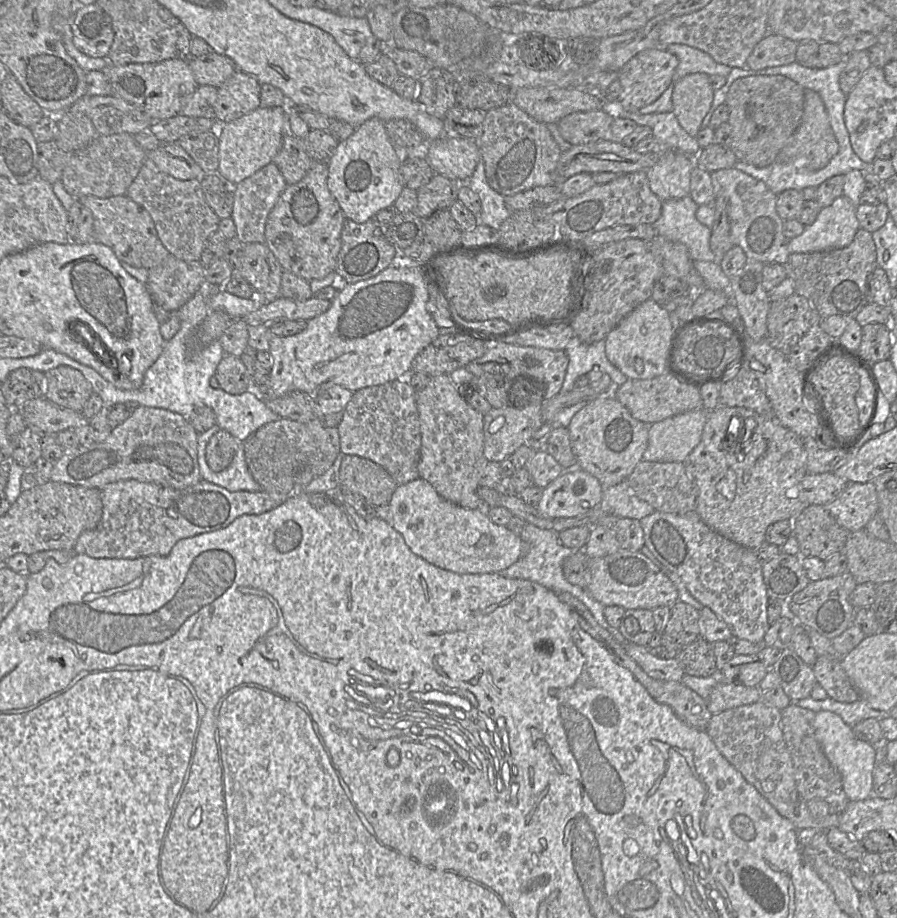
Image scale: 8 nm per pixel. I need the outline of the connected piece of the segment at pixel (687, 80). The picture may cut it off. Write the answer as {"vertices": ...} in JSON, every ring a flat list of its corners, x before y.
{"vertices":[[692,73,679,80,672,94,672,112,680,126,692,137,696,137,712,101,714,90,709,75]]}

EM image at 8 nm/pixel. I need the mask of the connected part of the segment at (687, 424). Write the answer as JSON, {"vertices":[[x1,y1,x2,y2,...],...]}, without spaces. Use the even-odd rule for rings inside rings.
{"vertices":[[691,410,650,426,648,446,643,460,684,463,700,443,709,411]]}

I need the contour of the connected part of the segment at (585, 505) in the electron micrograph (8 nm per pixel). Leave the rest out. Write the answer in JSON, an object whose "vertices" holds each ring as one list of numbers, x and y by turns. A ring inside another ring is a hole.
{"vertices":[[575,467,564,470,543,489,535,508,546,518,573,518,598,506,603,490,596,477]]}

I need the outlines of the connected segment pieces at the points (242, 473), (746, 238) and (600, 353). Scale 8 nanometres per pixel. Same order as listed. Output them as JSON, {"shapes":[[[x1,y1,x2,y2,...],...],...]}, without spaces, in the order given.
{"shapes":[[[215,424,207,431,199,433,198,435,197,459,201,478,231,492,262,491,261,486,254,480,246,464,243,442,238,443,234,458,226,469,221,472,214,472,211,470,206,461,206,447,210,438,219,430,219,427]],[[732,168,710,172,716,197,724,197,733,245,740,246,747,260,785,265,789,255,789,240,783,233,783,220,776,211,777,195,762,181]],[[573,336,564,349,568,357,568,367,559,393,566,393,574,388,576,379,590,372,594,366,607,373,614,386,624,384,628,378,614,365,605,354,605,340,592,344,583,343,577,336]]]}

